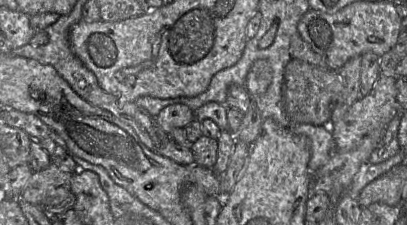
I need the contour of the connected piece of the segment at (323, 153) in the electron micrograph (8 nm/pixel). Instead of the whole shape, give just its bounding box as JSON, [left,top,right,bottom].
[288,124,338,171]

